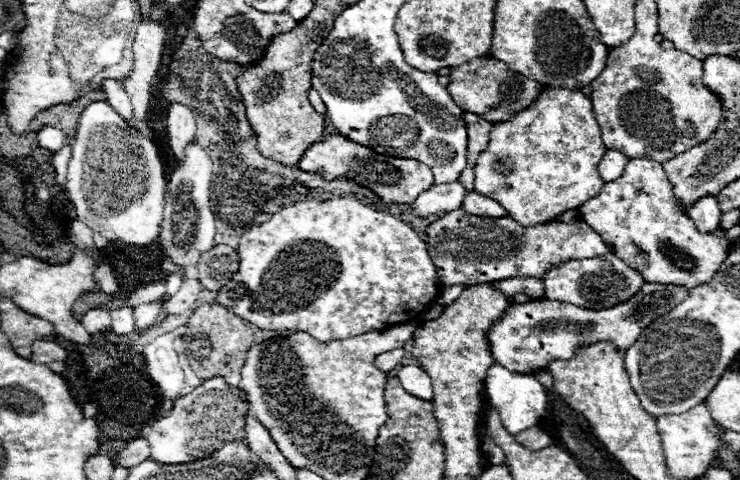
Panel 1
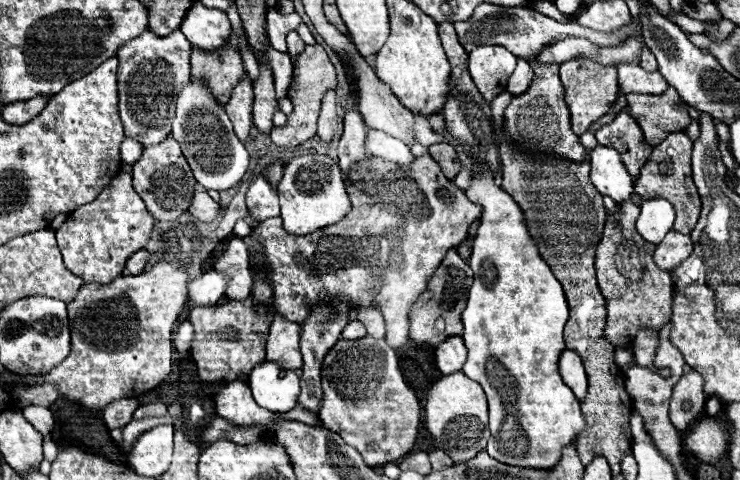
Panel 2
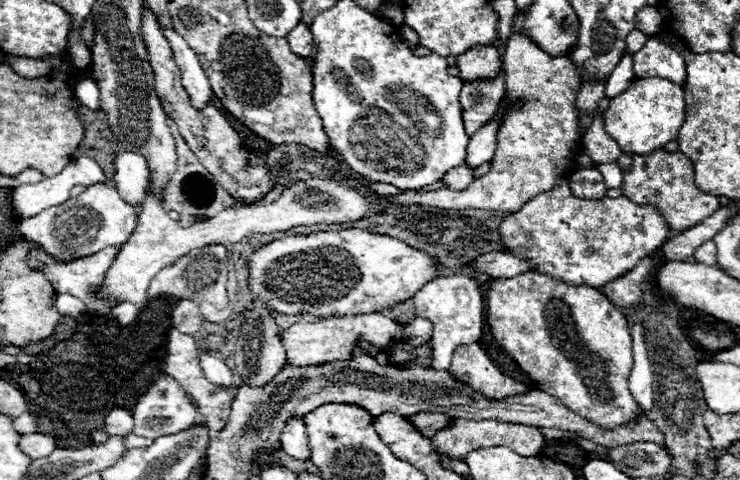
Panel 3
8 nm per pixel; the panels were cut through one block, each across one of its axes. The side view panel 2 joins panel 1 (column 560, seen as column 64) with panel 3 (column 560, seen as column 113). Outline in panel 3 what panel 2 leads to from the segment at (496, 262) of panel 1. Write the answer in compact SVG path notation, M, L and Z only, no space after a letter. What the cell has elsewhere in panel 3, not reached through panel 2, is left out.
M558 180L550 192L534 196L526 202L518 212L508 214L500 226L500 242L512 256L522 256L522 260L530 260L534 270L546 276L554 276L556 280L566 280L566 284L590 284L594 288L604 286L608 280L614 280L634 268L640 258L648 256L656 248L660 248L670 238L670 226L658 208L650 204L634 204L626 196L620 198L602 198L602 200L582 200L574 198L568 186L568 180Z

